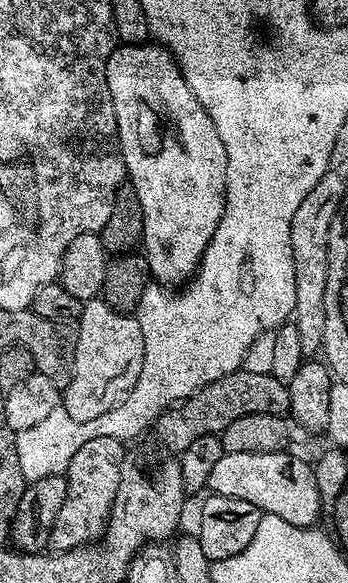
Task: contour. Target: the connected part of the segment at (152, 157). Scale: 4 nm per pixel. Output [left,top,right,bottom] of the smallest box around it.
[106,43,228,286]

